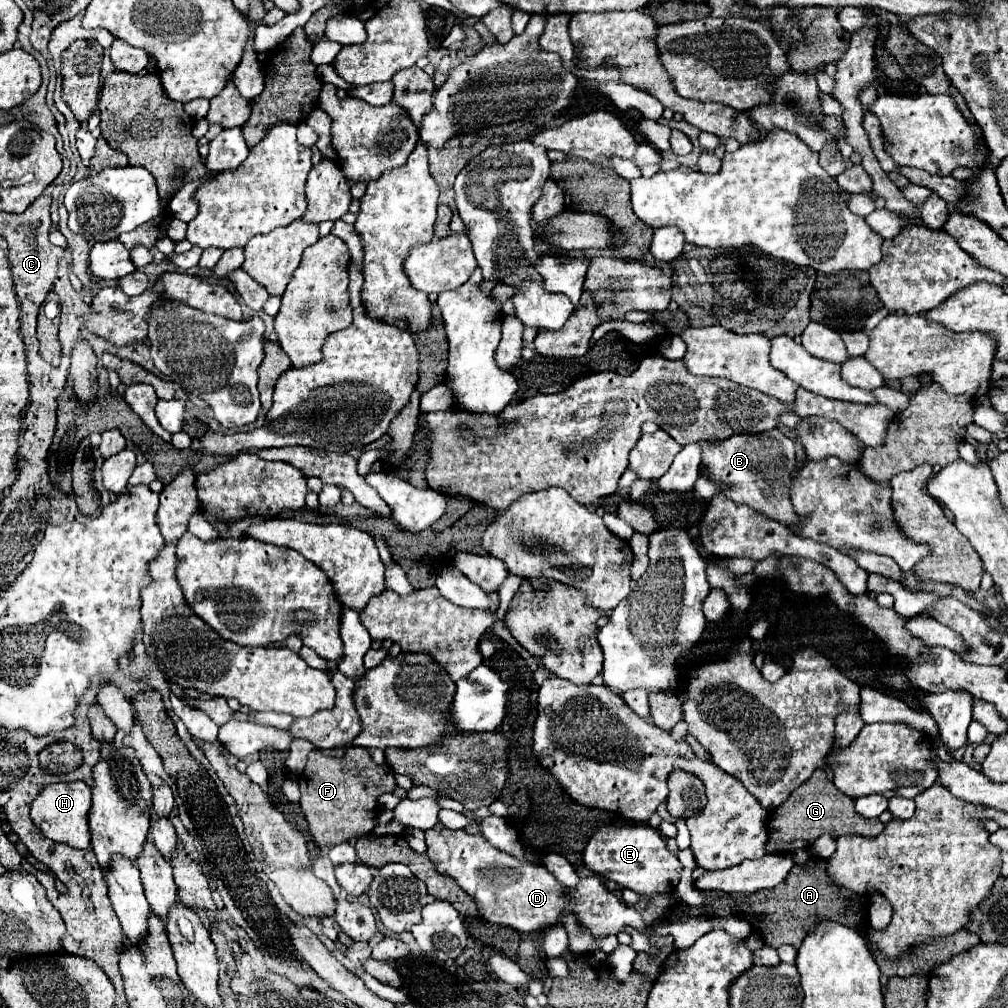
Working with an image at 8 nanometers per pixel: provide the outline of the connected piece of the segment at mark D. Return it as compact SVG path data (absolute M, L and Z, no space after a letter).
M441 823L425 831L425 839L427 839L427 855L435 863L437 871L443 875L451 875L459 883L459 887L475 899L481 917L485 921L507 925L523 933L533 933L559 925L565 913L575 913L579 925L589 929L589 933L595 939L607 935L619 935L631 927L643 935L657 935L657 937L671 935L673 945L677 949L691 947L701 935L709 933L711 929L725 929L727 933L741 939L751 935L753 931L751 923L743 917L691 917L685 921L679 919L649 927L639 911L635 911L633 907L625 905L619 897L615 897L605 887L605 883L595 875L579 879L579 883L573 889L565 887L547 871L545 865L511 857L495 849L483 835L469 835L463 829L451 831L445 829Z

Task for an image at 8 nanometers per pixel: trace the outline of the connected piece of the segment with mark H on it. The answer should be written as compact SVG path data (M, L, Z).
M67 781L47 785L31 803L31 819L41 833L57 843L67 843L75 849L89 849L91 833L87 823L87 811L91 807L91 787L85 781Z

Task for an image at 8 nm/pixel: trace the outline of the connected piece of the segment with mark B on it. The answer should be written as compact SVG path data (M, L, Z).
M779 429L753 435L733 435L719 445L705 443L703 465L707 467L709 479L725 481L731 485L731 489L725 489L723 493L729 495L735 503L747 503L749 507L783 525L795 525L799 521L789 499L789 487L797 467L797 443L783 435Z

